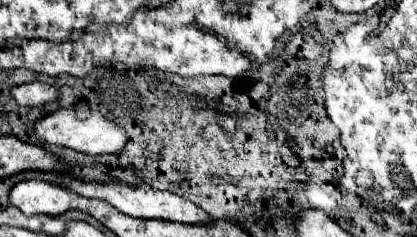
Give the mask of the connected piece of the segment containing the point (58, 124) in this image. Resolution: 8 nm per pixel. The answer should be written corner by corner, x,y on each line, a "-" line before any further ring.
69,108
69,110
57,110
53,114
47,114
43,120
35,124
37,136
47,144
57,144
65,148
73,148
81,154
99,156
99,154
119,154
127,144
127,134
121,126
101,116
101,112
93,112
89,108

